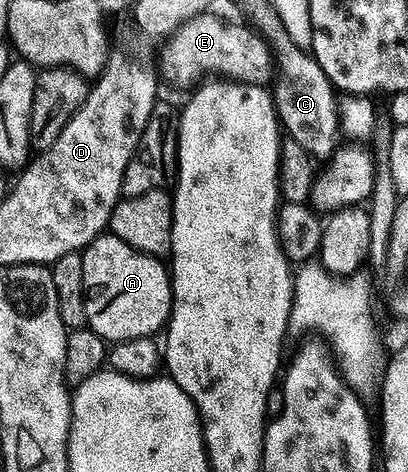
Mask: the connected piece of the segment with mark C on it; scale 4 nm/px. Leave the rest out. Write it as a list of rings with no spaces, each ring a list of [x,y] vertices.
[[[276,27],[274,31],[269,36],[269,44],[273,49],[278,75],[280,72],[283,77],[273,88],[273,99],[282,131],[316,161],[326,161],[341,144],[337,89],[310,51],[296,46],[283,28]]]

